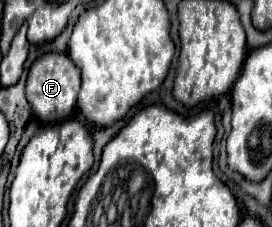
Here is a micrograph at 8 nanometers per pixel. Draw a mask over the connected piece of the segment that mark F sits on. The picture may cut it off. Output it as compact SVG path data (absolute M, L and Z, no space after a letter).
M48 52L40 56L28 70L26 98L32 106L32 112L44 122L60 122L68 118L68 114L76 104L78 90L80 90L80 72L64 52Z

